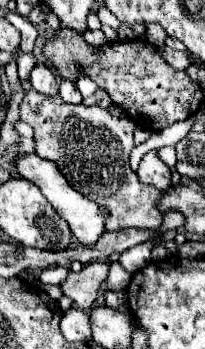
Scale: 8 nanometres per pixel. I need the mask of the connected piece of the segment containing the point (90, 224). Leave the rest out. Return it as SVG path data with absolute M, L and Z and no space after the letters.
M27 154L17 164L17 170L25 180L29 180L29 182L39 186L39 190L49 200L49 204L53 204L53 208L59 212L59 216L63 216L63 220L67 220L71 224L71 232L81 244L93 246L101 238L101 234L105 232L105 222L109 218L109 210L101 208L93 200L89 200L83 194L79 194L77 190L73 190L69 186L69 182L65 180L65 176L59 172L57 164L53 164L51 160L43 160L37 154Z

